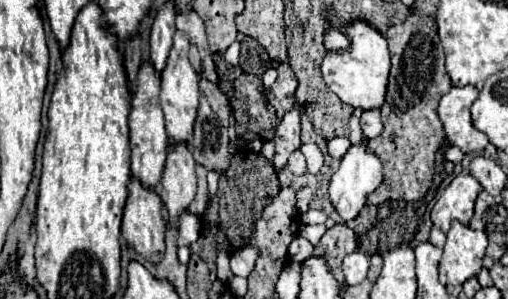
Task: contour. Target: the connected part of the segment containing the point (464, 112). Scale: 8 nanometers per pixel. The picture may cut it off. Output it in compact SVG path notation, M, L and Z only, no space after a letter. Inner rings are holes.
M472 85L452 87L440 99L440 121L444 125L450 145L460 147L464 153L480 153L488 145L488 137L474 129L470 119L470 107L478 97L478 89Z

